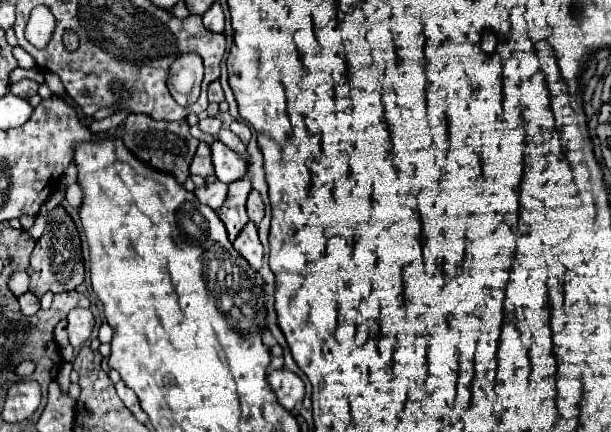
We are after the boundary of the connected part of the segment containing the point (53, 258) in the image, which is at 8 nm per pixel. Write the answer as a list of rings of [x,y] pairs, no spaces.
[[[55,207],[49,213],[49,223],[41,239],[37,241],[33,253],[31,253],[31,265],[27,269],[31,277],[31,291],[53,291],[53,293],[63,293],[77,289],[77,285],[83,283],[85,269],[83,269],[83,255],[81,255],[81,241],[77,235],[77,229],[67,215],[63,207]]]

